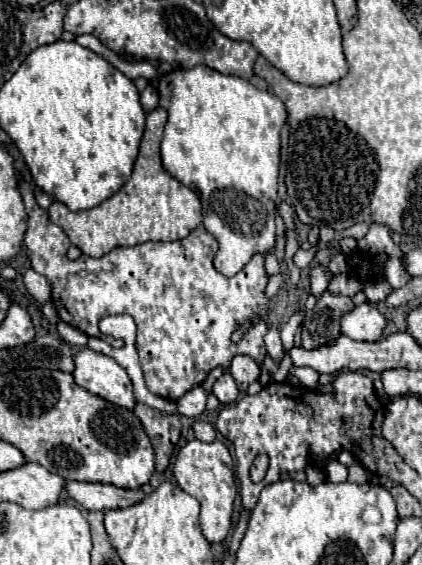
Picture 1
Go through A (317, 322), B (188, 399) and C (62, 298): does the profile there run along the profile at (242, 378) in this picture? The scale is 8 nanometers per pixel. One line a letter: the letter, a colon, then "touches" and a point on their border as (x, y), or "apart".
A: apart
B: apart
C: touches (245, 355)

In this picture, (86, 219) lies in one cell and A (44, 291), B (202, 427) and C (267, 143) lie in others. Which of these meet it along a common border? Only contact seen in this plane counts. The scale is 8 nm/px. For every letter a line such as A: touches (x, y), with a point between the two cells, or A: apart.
A: apart
B: apart
C: touches (172, 175)

